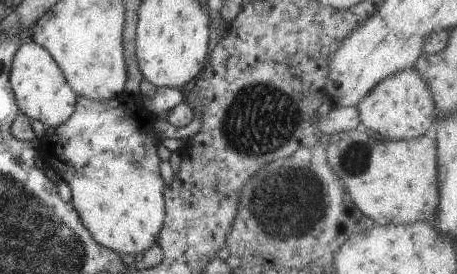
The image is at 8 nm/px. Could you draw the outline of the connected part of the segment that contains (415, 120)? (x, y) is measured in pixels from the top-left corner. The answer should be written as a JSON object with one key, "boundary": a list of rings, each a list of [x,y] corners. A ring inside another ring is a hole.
{"boundary":[[[412,66],[389,74],[368,90],[356,105],[359,119],[368,130],[391,141],[408,140],[432,132],[437,110],[427,82]]]}

